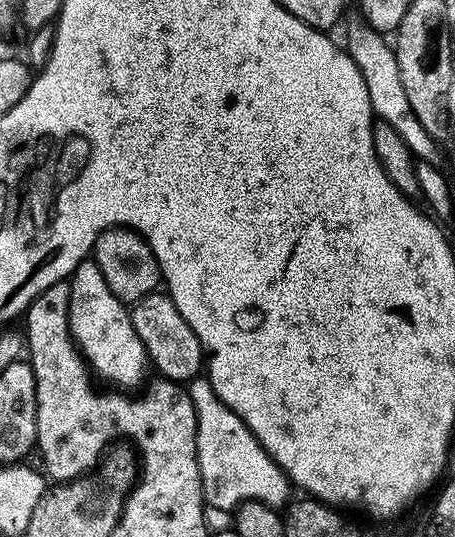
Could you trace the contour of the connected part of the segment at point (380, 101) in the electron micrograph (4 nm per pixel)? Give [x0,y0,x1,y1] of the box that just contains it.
[345,19,436,162]

